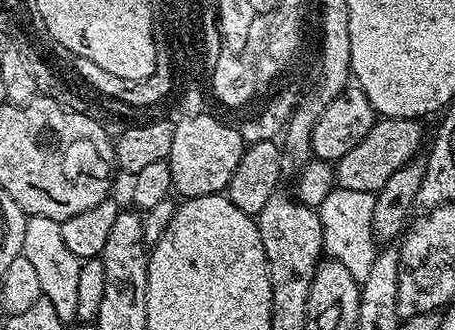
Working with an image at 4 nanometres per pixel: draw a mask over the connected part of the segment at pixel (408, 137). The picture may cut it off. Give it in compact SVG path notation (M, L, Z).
M380 118L373 125L373 129L365 133L364 139L358 145L353 145L353 149L349 149L349 153L345 153L345 157L341 157L334 164L336 184L345 189L357 189L357 193L378 193L385 181L389 181L389 177L393 177L393 173L401 169L401 165L420 154L423 125L418 119Z

